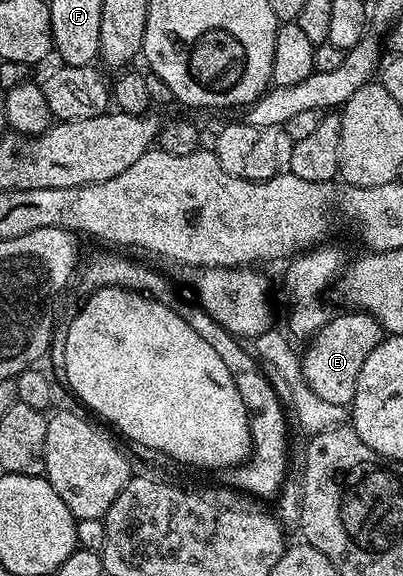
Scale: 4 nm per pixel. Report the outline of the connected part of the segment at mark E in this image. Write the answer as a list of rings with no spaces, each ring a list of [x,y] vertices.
[[[368,311],[346,312],[348,315],[335,314],[328,318],[327,324],[317,334],[312,335],[306,344],[307,352],[302,352],[301,364],[303,379],[325,401],[333,405],[347,407],[357,393],[357,377],[361,377],[361,365],[365,365],[365,357],[377,349],[379,342],[385,338],[385,332]]]

